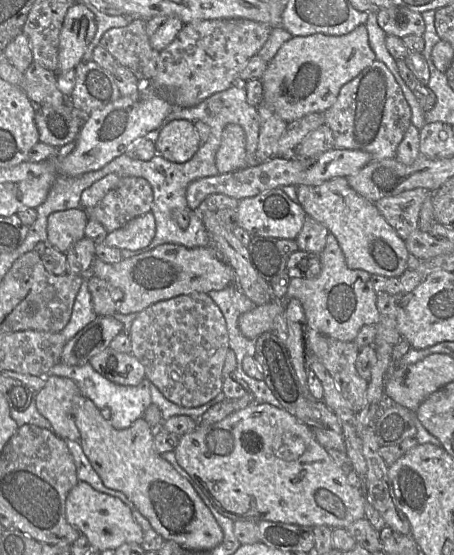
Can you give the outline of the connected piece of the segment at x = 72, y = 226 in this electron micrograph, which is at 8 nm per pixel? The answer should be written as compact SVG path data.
M82 208L50 214L47 220L48 244L66 254L76 242L85 237L88 220Z

